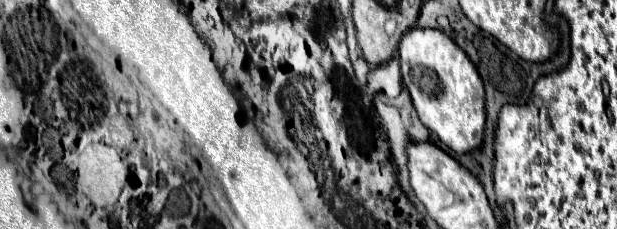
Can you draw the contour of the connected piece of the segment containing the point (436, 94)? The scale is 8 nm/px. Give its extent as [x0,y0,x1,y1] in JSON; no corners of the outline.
[399,29,485,155]

